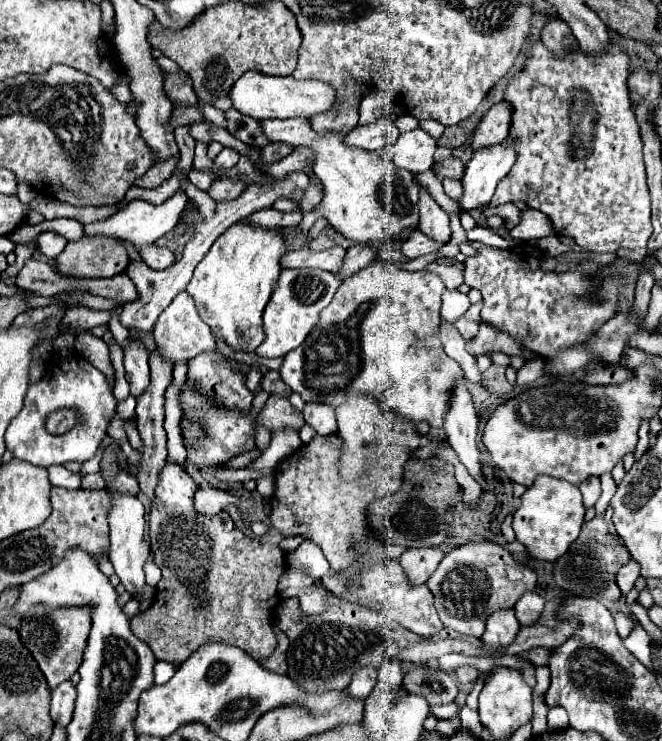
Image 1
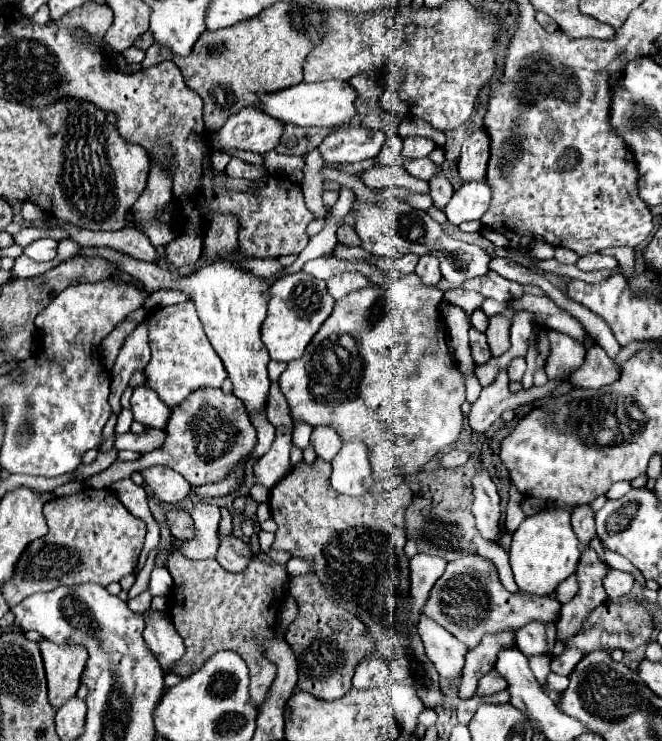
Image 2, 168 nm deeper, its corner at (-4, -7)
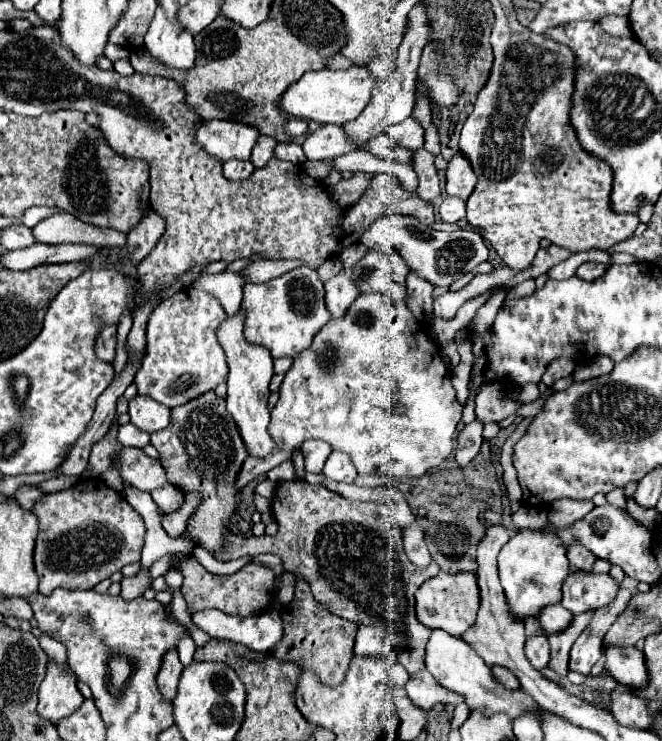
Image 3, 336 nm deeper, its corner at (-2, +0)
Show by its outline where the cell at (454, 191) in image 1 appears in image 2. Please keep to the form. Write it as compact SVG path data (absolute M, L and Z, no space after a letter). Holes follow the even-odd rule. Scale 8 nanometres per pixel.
M439 174L439 176L433 176L429 180L429 188L431 188L429 196L433 198L433 206L443 210L445 204L449 202L449 198L453 196L453 186L449 184L449 180L443 174Z

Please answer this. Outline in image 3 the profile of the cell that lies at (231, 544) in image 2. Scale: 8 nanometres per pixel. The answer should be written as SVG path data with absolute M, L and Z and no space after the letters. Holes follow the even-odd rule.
M303 479L281 481L277 483L275 495L271 499L271 510L278 524L277 535L269 537L239 537L227 533L223 547L211 553L219 561L233 561L241 557L257 557L259 553L273 553L283 559L283 565L289 573L301 575L309 585L319 603L323 603L331 613L353 621L357 625L385 625L389 639L397 649L399 663L411 673L425 669L425 645L429 641L431 629L421 625L413 609L413 593L427 579L439 573L439 567L433 563L429 569L417 569L403 551L403 533L395 519L395 505L383 501L347 501L345 497L327 491L323 485L311 485Z

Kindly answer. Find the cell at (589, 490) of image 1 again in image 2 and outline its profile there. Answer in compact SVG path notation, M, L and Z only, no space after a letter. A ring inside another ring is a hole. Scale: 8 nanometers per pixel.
M575 506L571 514L571 526L581 546L589 546L591 538L595 536L595 512L591 512L589 506Z

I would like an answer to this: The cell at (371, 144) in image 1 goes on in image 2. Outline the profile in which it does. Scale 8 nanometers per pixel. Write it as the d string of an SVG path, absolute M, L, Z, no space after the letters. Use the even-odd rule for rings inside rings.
M343 126L333 130L317 150L327 164L363 162L377 158L385 138L381 130L371 130L367 126Z

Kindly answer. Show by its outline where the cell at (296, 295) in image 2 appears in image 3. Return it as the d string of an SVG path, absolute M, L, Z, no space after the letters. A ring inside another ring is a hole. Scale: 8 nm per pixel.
M307 265L265 283L247 283L241 303L243 311L247 313L247 341L267 347L273 357L293 357L295 353L307 349L313 335L321 329L321 325L325 325L325 321L331 319L323 295L323 281L319 279L319 273Z

